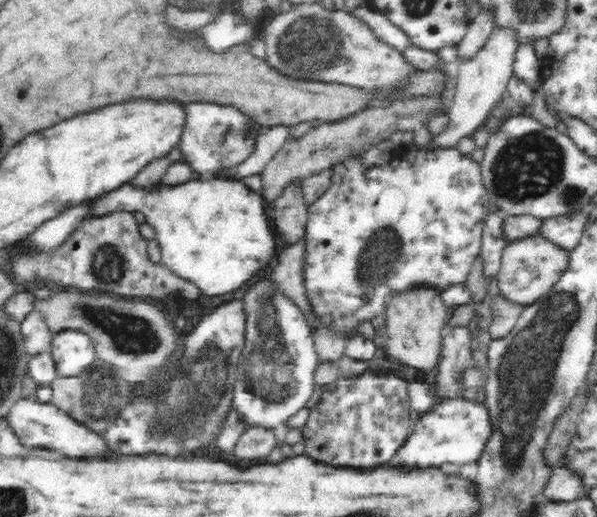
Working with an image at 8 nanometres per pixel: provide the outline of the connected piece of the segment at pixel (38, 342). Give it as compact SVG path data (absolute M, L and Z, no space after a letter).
M32 310L20 322L20 331L23 345L29 357L42 353L51 353L54 333L49 330L48 324L43 320L42 314Z

